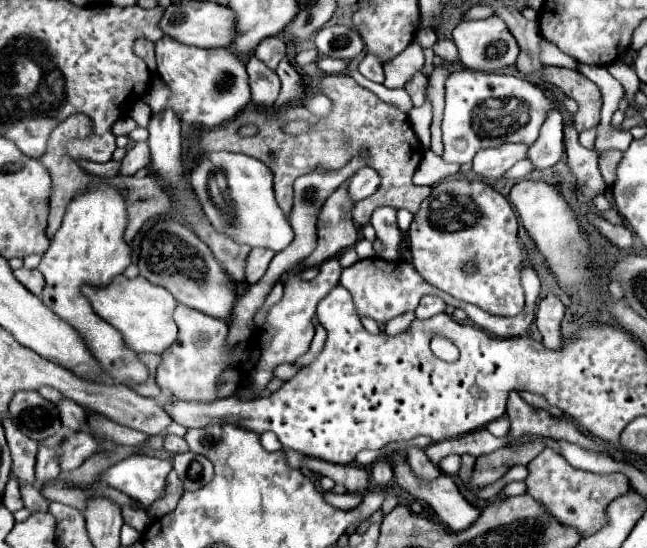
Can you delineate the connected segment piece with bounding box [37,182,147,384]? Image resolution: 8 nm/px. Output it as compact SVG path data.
M93 182L85 192L77 194L69 202L63 224L53 236L49 250L43 254L41 264L37 266L45 276L45 288L41 294L43 304L81 334L87 348L93 352L101 368L111 374L115 384L145 382L147 368L137 360L137 354L133 354L133 350L125 348L121 334L93 312L91 304L81 296L79 288L81 284L105 286L115 276L123 274L123 270L131 264L131 246L123 238L125 228L127 206L123 192L115 186Z

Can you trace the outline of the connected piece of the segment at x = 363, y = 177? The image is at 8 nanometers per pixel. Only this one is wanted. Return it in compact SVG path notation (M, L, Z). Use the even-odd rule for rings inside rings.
M361 168L357 170L351 178L349 178L349 186L347 186L347 194L351 200L359 202L367 196L371 196L379 186L379 178L377 172L373 168Z

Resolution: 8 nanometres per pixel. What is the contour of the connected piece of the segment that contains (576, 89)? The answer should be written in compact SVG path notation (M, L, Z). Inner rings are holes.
M545 66L541 72L541 80L551 80L551 84L561 88L567 98L573 98L579 104L579 110L573 116L573 124L577 132L599 124L601 92L589 78L585 78L577 70Z

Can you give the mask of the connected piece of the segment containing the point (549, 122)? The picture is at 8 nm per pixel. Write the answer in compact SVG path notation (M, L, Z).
M551 110L545 124L541 126L539 138L529 148L529 160L537 170L545 170L555 166L565 152L563 146L563 124L559 110Z

